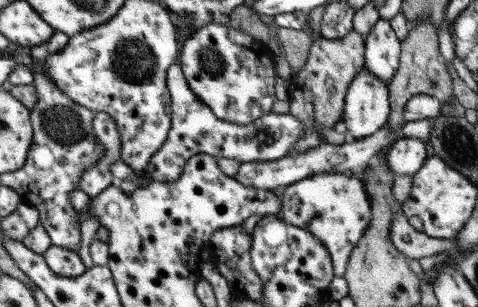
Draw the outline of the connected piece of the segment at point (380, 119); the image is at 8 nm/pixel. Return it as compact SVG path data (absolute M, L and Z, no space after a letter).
M362 68L354 77L342 116L348 139L370 136L388 124L391 108L387 85L370 69Z

